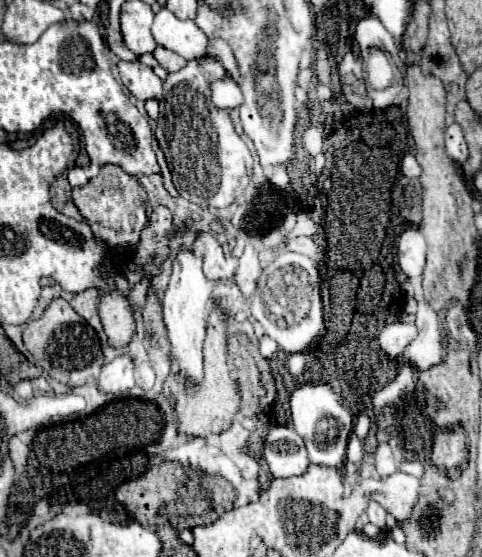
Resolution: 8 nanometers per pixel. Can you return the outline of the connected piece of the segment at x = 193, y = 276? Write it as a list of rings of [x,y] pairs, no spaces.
[[[183,248],[177,252],[173,260],[173,272],[169,280],[169,288],[163,298],[163,320],[171,338],[171,362],[181,370],[183,376],[199,382],[203,378],[203,342],[207,328],[207,314],[211,304],[211,292],[217,286],[215,280],[205,278],[201,256],[193,254],[193,250]]]

